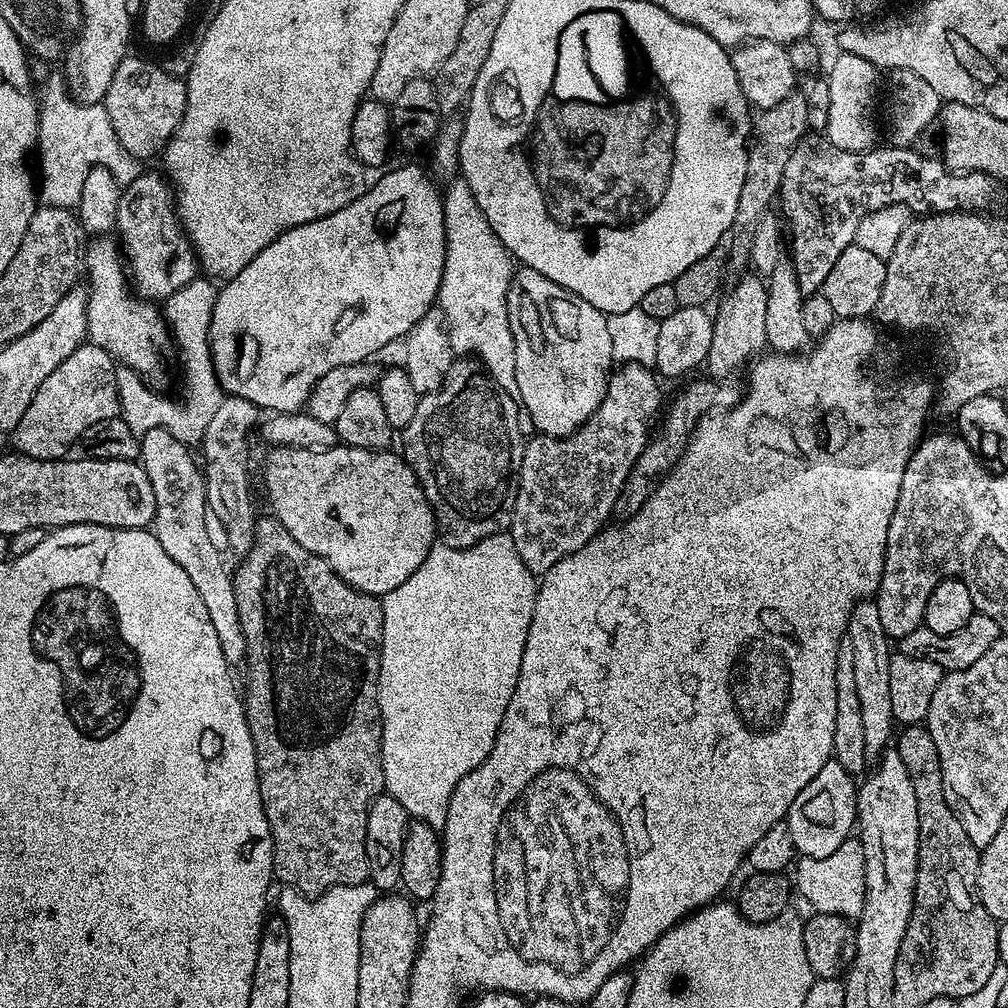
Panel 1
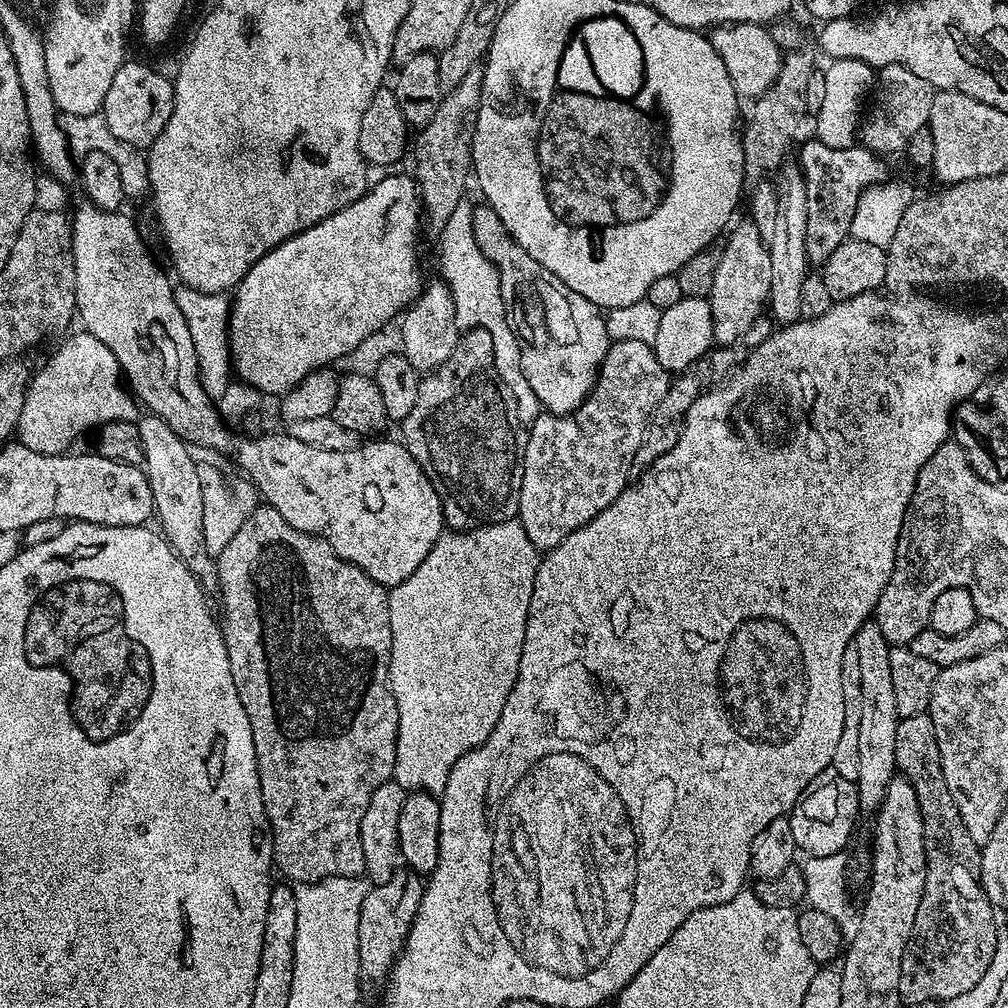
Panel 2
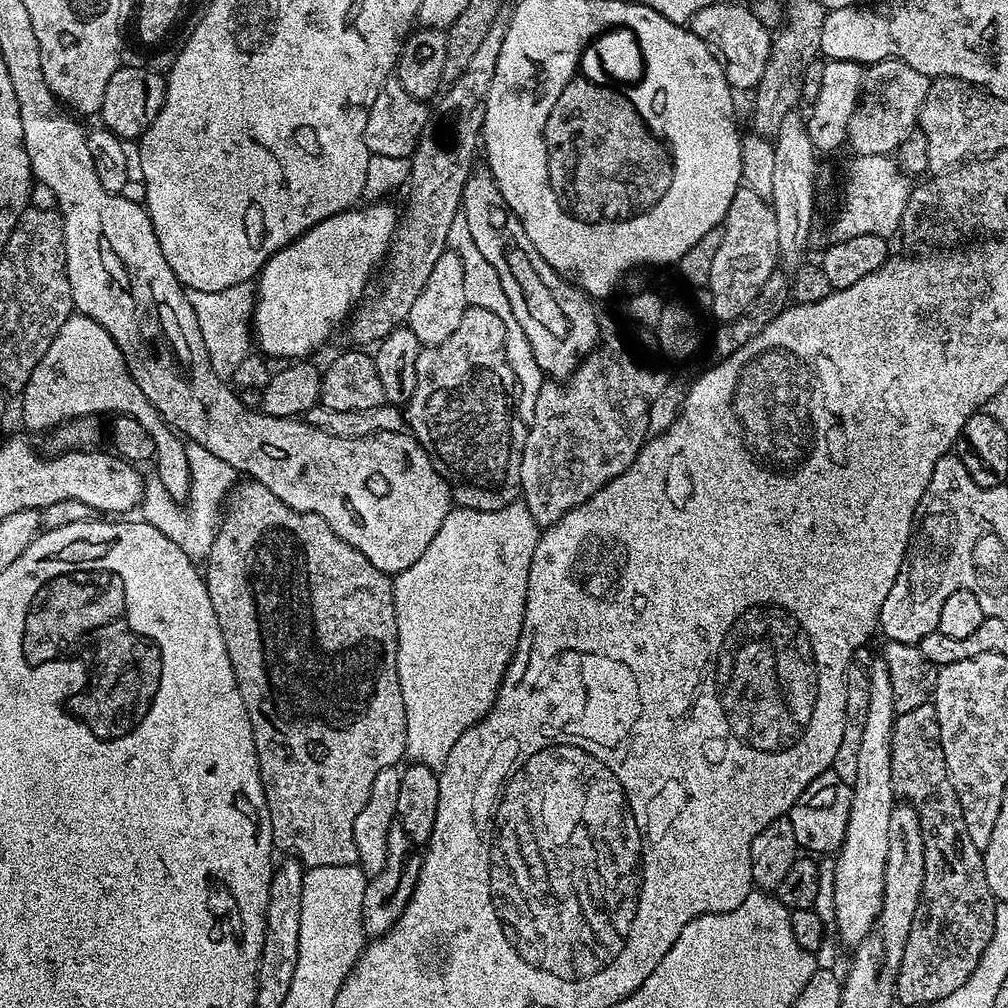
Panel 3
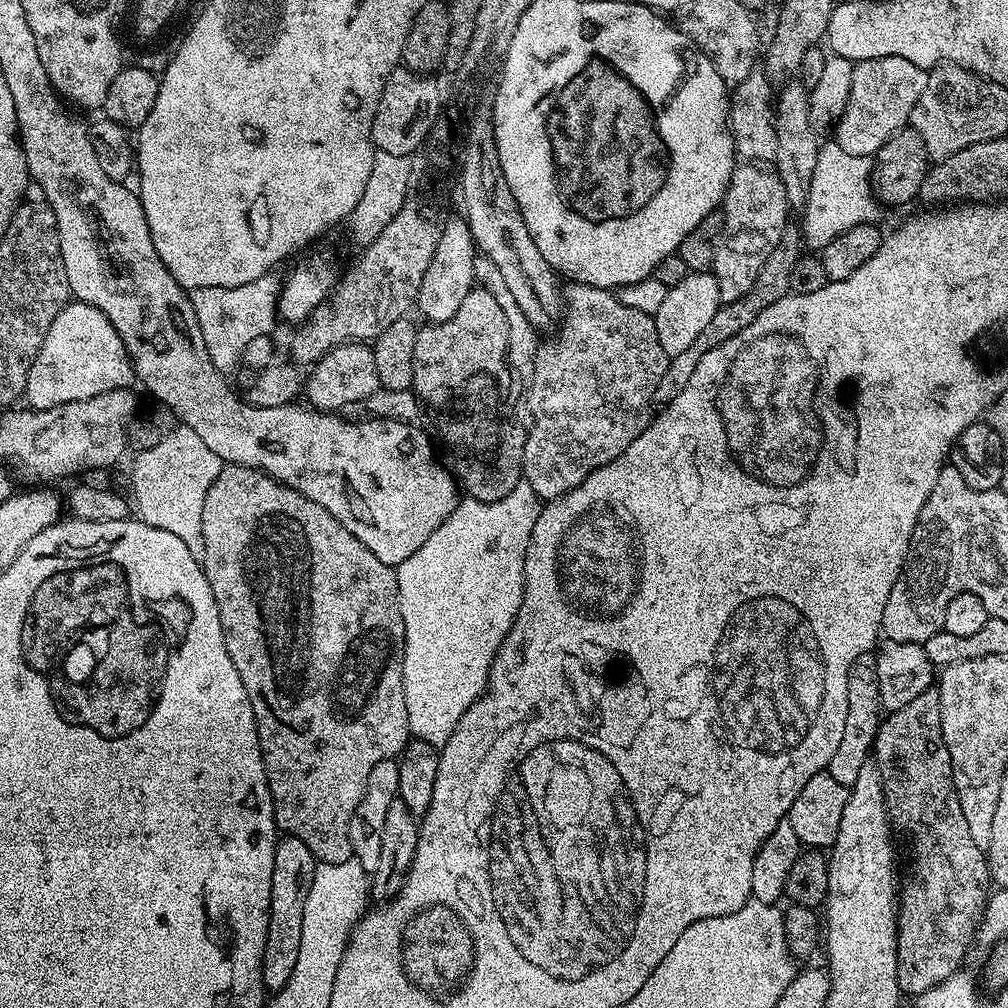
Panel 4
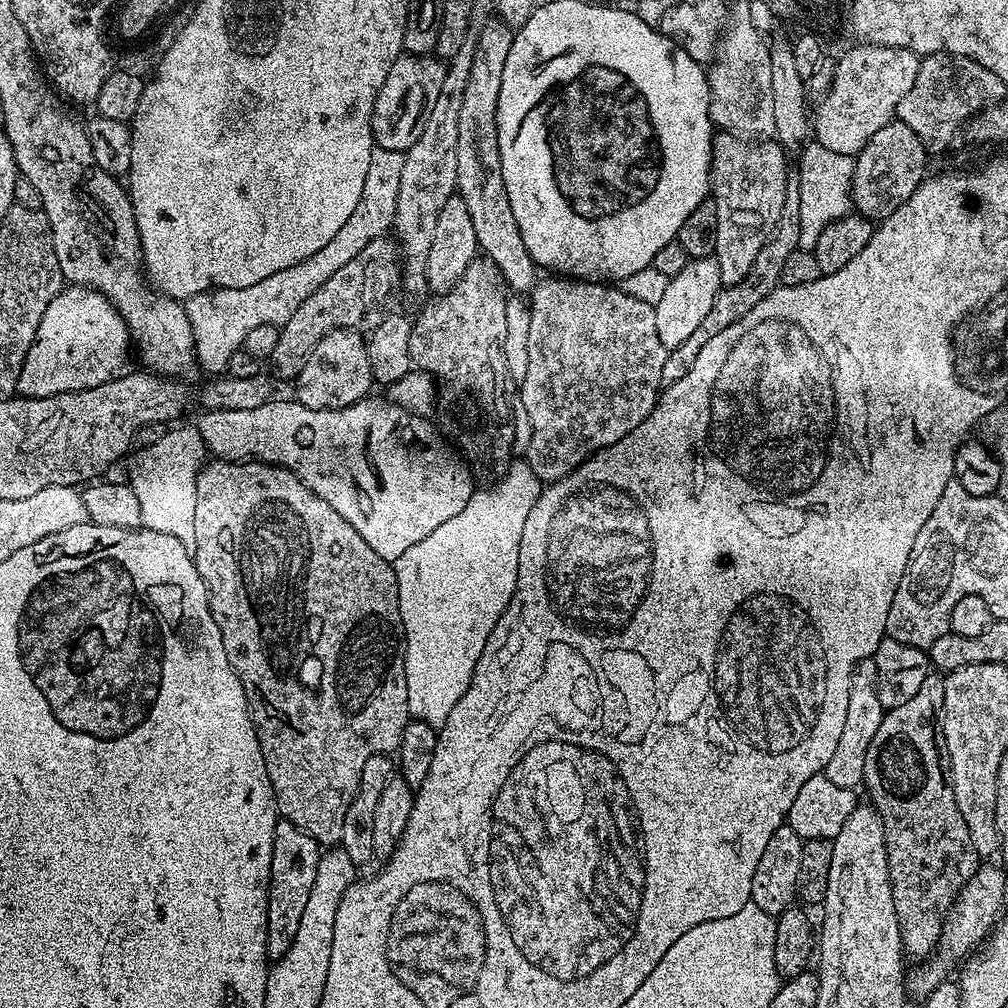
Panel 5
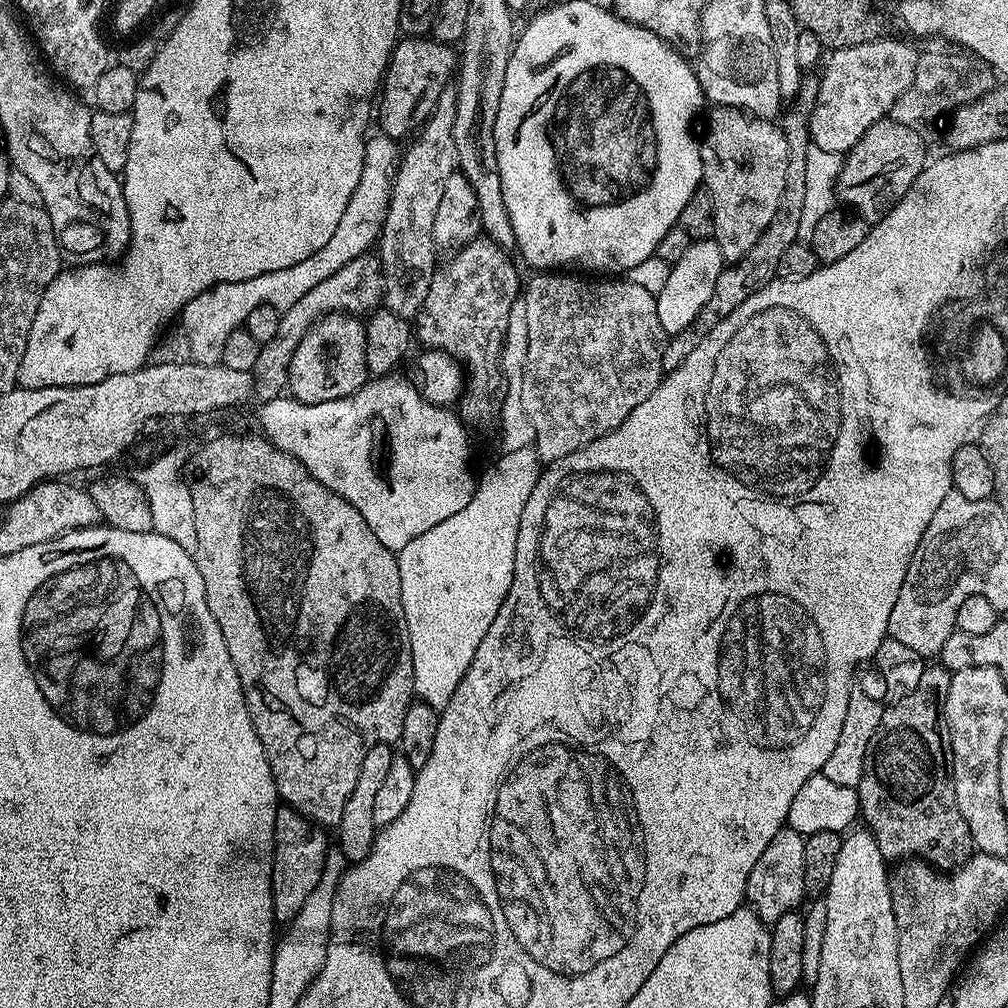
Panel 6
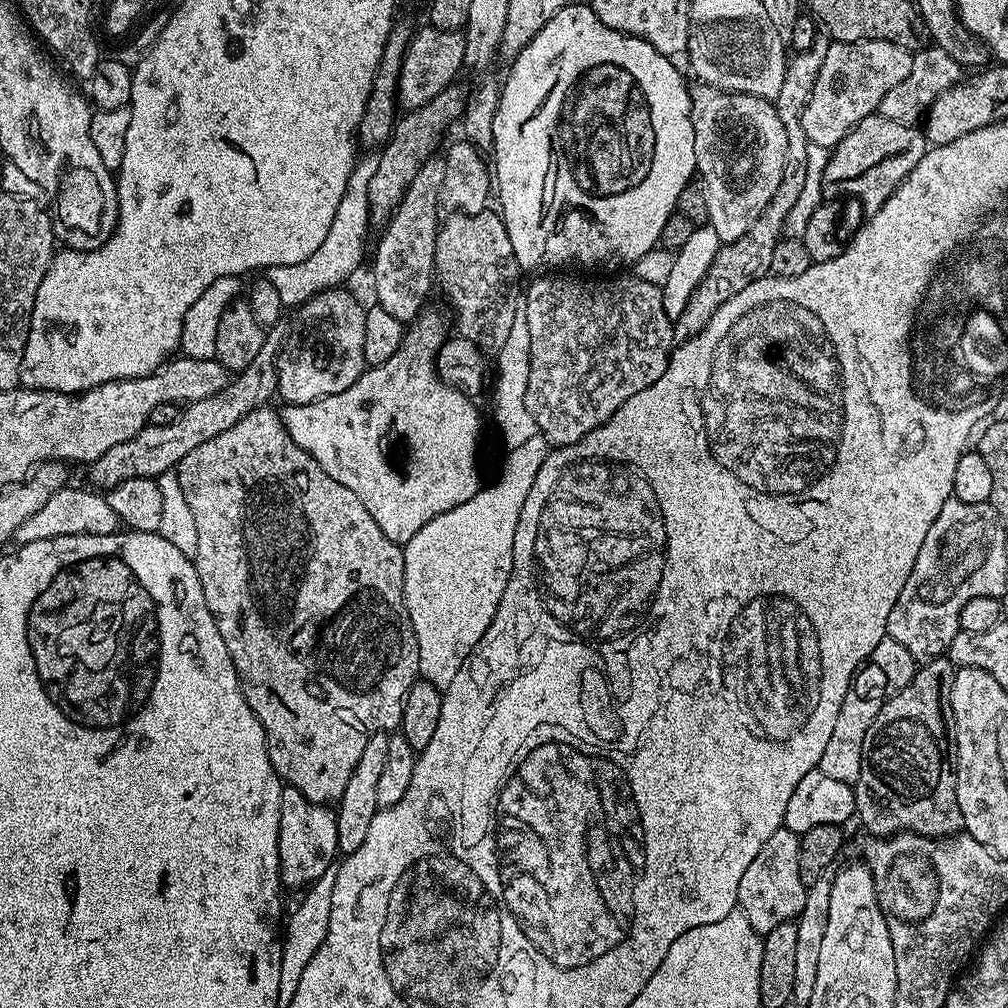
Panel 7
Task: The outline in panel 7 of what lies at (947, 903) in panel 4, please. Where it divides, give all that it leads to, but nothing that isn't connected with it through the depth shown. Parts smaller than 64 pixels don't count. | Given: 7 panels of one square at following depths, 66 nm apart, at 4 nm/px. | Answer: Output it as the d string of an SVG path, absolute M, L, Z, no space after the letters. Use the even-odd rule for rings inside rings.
M948 659L929 660L923 666L917 667L914 678L902 689L893 691L889 700L885 699L878 710L878 718L870 726L864 743L864 757L862 758L862 774L855 784L856 790L856 816L864 823L864 832L877 838L887 838L905 830L916 832L920 836L943 838L959 833L964 827L962 810L958 810L958 794L956 793L956 769L954 767L954 736L950 731L950 716L948 703L950 690L954 686L957 667Z

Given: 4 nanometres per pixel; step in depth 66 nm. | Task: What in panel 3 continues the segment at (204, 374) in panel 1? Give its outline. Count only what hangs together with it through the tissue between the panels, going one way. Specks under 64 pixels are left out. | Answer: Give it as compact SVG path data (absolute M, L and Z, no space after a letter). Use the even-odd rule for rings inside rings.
M251 283L235 284L226 290L187 289L190 306L194 306L194 318L198 318L198 330L202 330L202 342L210 358L210 366L219 380L231 381L234 370L250 353L254 340L252 312L256 308L256 289Z

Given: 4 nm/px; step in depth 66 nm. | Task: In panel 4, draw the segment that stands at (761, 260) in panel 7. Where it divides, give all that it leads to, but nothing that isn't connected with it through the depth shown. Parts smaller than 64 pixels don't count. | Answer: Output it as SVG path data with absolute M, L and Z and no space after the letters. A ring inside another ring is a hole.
M789 226L784 229L784 234L780 237L780 245L773 248L772 253L766 258L752 289L734 302L721 303L718 314L714 314L714 318L710 318L710 326L706 326L706 330L702 330L702 334L698 334L698 338L694 338L696 356L705 356L707 352L714 350L722 342L726 342L726 338L734 338L734 334L746 330L746 326L750 326L750 322L754 322L754 318L758 318L758 314L762 314L762 310L766 310L766 306L778 302L778 298L789 295L790 270L800 255L802 255L801 229Z

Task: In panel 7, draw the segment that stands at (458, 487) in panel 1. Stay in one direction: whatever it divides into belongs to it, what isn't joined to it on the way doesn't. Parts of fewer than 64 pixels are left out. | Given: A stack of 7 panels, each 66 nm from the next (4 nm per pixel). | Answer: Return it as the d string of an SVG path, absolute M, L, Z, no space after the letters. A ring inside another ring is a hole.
M485 210L473 216L452 214L447 219L436 233L435 279L452 303L456 332L481 349L495 349L506 342L522 300L522 273L514 258L514 246L510 246L510 234L506 234L504 217L499 211Z

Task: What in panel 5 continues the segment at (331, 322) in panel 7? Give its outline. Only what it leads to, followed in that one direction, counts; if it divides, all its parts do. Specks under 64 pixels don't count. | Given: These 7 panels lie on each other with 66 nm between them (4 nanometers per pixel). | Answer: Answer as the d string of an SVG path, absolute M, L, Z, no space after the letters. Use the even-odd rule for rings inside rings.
M339 328L323 336L310 350L302 370L297 374L294 387L295 399L310 410L345 408L365 399L374 388L370 358L365 337L348 328Z

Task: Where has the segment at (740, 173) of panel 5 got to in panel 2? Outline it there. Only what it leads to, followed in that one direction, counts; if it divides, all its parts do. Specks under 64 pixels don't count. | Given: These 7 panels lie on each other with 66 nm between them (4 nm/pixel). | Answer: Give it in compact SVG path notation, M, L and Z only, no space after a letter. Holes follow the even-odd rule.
M751 222L734 228L727 233L728 241L723 241L722 258L718 262L718 270L714 270L714 286L706 297L714 322L712 339L717 345L743 341L746 330L750 330L753 322L765 315L770 294L772 275L766 237Z

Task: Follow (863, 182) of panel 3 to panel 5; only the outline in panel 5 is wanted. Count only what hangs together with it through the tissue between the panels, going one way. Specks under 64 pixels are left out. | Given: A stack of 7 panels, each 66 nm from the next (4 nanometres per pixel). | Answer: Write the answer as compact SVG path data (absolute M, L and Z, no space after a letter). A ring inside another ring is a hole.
M810 142L802 150L800 160L800 193L798 194L798 242L802 250L813 251L822 230L853 211L852 179L856 170L855 159L846 154L834 154L826 146Z

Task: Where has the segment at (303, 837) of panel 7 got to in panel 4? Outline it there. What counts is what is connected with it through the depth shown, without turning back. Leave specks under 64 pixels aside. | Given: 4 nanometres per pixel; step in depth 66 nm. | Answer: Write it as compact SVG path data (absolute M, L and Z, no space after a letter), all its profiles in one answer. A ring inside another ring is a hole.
M284 836L277 839L266 950L262 958L262 978L269 993L282 990L282 986L290 980L290 974L294 974L294 965L298 963L298 946L302 946L302 910L306 910L306 894L310 894L310 882L314 882L317 863L315 854L310 846L306 846L306 842L302 842L302 838Z

